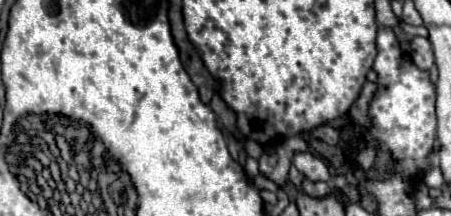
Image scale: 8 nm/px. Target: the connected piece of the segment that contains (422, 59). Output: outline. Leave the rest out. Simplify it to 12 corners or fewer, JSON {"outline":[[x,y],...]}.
{"outline":[[421,36],[411,38],[415,66],[431,70],[433,48]]}

